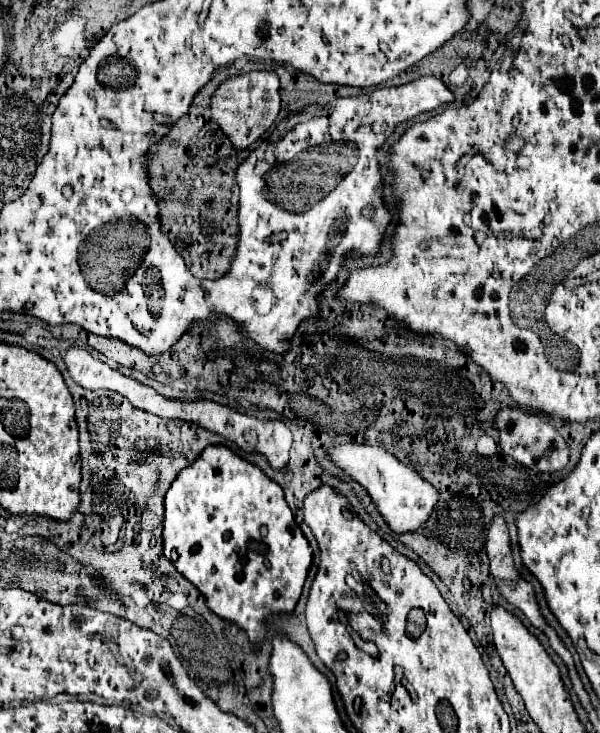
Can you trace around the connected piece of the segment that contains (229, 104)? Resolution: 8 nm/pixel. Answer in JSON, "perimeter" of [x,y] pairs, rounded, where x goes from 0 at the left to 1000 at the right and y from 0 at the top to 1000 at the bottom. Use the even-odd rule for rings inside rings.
{"perimeter":[[[417,97],[390,108],[373,111],[353,132],[353,162],[363,165],[367,176],[383,190],[390,206],[407,206],[457,171],[467,154],[463,102],[450,97]]]}

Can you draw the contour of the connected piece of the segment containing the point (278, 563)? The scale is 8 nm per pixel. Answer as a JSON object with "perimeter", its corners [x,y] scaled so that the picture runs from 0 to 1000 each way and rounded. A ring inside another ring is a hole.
{"perimeter":[[[353,607],[347,613],[340,613],[340,618],[313,637],[313,640],[303,640],[297,645],[297,651],[287,656],[280,673],[277,673],[277,681],[273,681],[273,692],[277,692],[277,700],[273,700],[272,708],[272,752],[273,757],[287,765],[287,771],[293,774],[297,782],[303,782],[343,817],[343,825],[347,831],[357,836],[357,839],[367,839],[373,842],[373,847],[393,853],[397,858],[403,858],[417,874],[417,880],[423,885],[430,885],[440,874],[443,874],[443,861],[447,861],[447,844],[453,839],[470,839],[470,836],[487,836],[500,812],[503,812],[503,801],[507,801],[507,793],[510,793],[510,784],[513,784],[513,776],[520,771],[520,749],[510,738],[510,733],[503,730],[500,719],[493,716],[490,705],[487,705],[487,697],[473,681],[473,673],[470,673],[470,664],[457,656],[450,656],[427,634],[413,632],[410,626],[397,623],[390,615],[383,615],[380,610],[373,607]]]}

